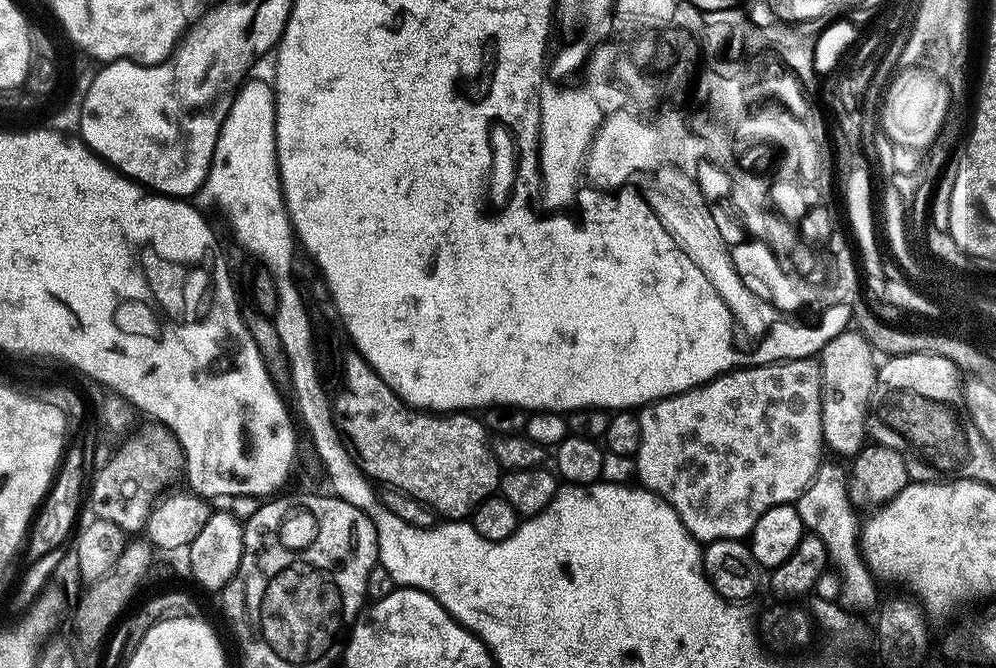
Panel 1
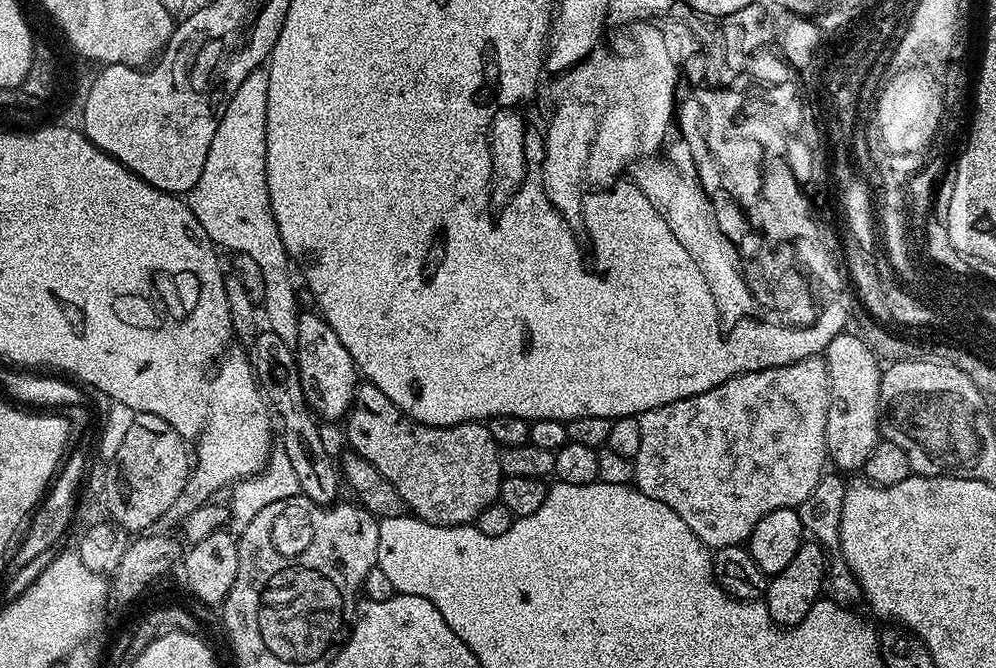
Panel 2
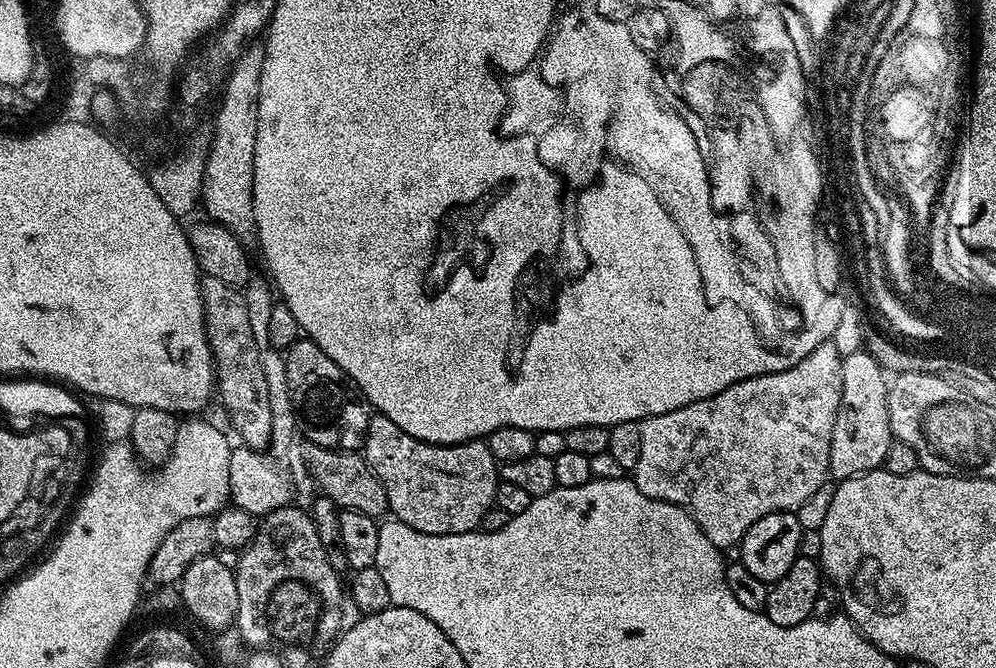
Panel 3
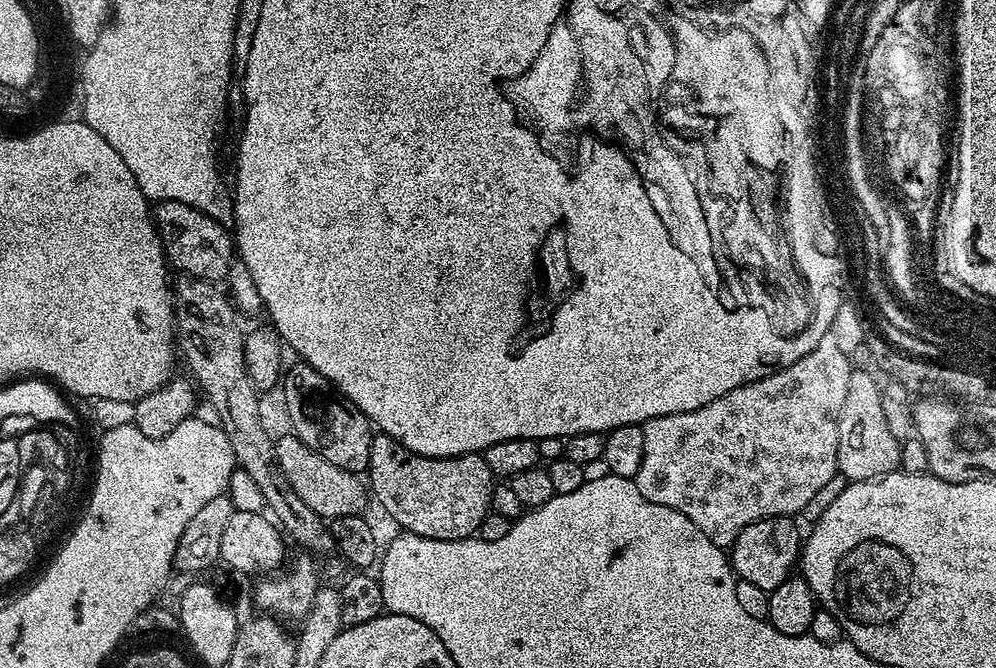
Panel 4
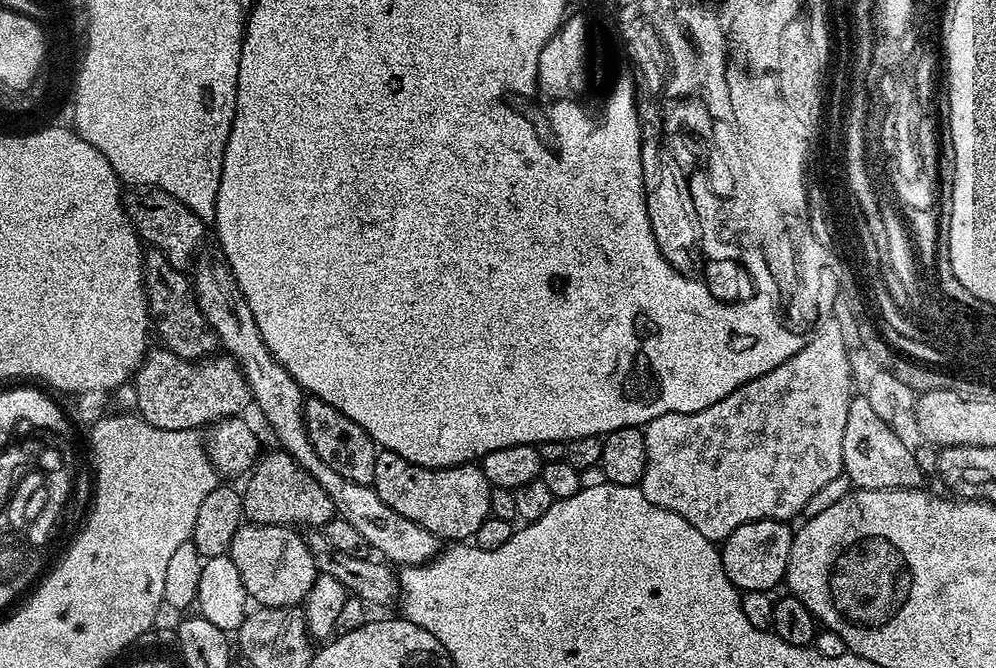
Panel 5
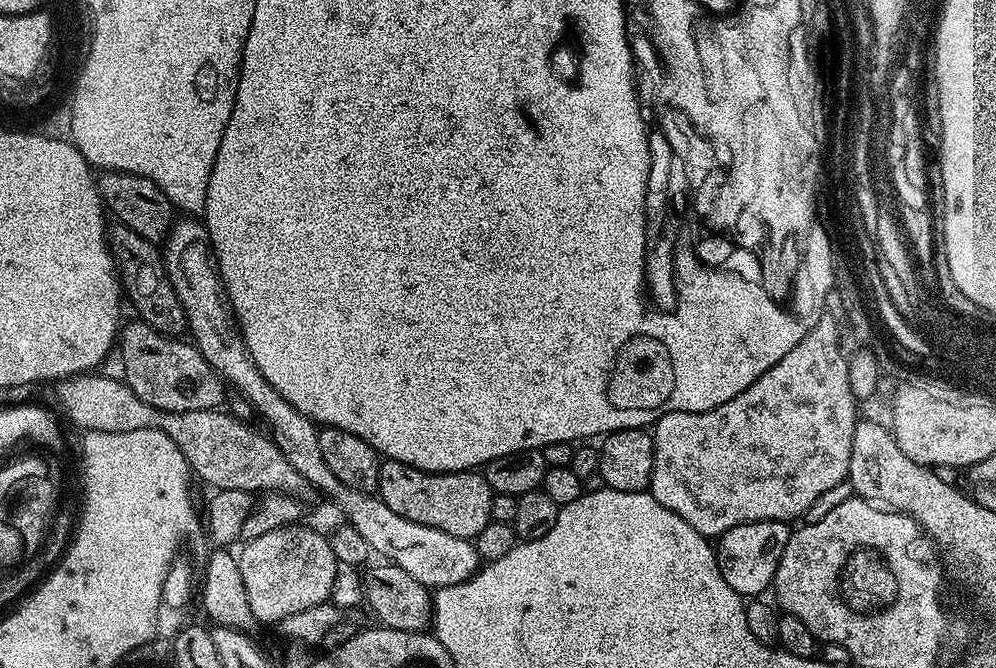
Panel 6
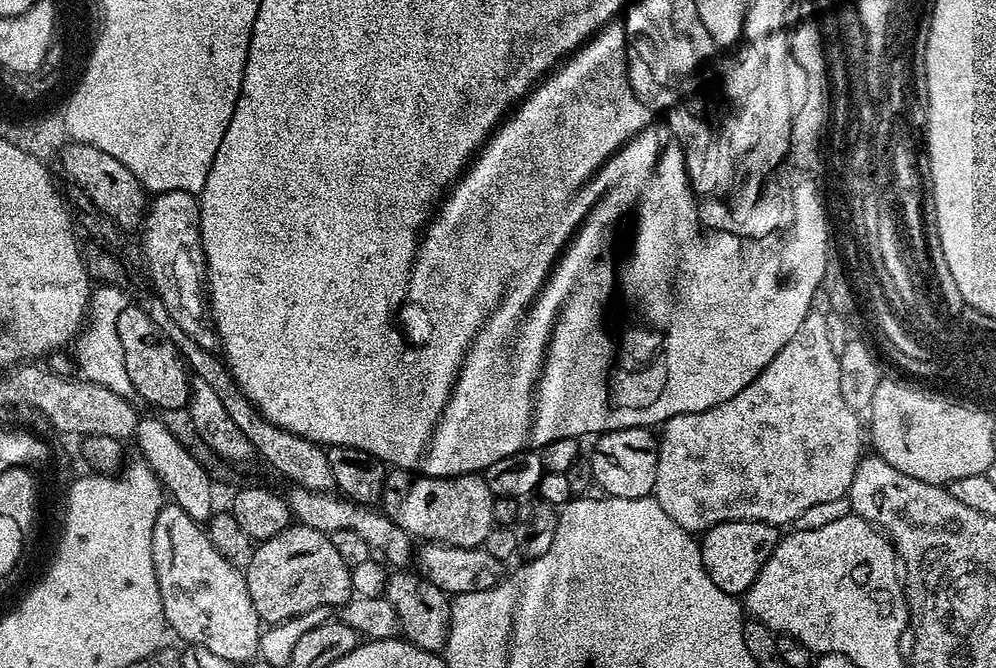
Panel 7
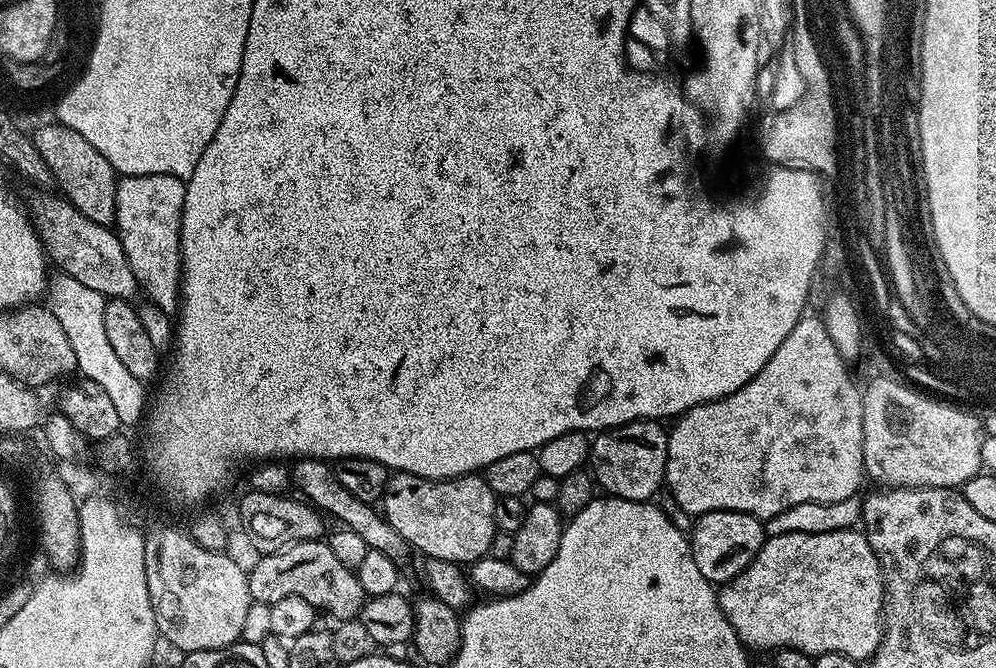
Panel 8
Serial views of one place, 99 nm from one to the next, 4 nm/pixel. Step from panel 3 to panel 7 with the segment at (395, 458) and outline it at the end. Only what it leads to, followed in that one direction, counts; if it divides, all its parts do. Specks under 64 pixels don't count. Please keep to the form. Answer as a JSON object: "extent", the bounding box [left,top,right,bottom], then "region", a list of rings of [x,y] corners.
{"extent":[382,470,496,548],"region":[[[392,470],[384,478],[382,511],[417,541],[479,548],[496,524],[493,499],[490,486],[486,486],[480,474],[421,476],[418,472]]]}

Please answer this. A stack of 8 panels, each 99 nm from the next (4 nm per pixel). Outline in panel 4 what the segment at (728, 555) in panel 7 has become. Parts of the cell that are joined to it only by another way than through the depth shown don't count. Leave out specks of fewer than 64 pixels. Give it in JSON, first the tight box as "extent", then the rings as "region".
{"extent":[730,516,802,593],"region":[[[771,516],[746,526],[730,549],[730,563],[737,577],[761,587],[767,593],[782,586],[787,576],[793,575],[802,547],[802,532],[800,536],[796,522],[791,516]]]}

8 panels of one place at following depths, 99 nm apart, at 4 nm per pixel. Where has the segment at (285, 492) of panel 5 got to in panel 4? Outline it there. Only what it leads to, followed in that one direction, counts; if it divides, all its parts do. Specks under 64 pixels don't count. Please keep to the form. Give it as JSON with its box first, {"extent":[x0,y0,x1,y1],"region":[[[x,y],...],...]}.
{"extent":[273,432,370,520],"region":[[[286,432],[286,435],[280,438],[278,436],[273,448],[283,476],[290,482],[298,498],[306,503],[310,510],[314,510],[321,519],[333,520],[338,517],[363,515],[367,511],[365,508],[368,500],[370,504],[370,492],[365,481],[357,473],[331,465],[326,458],[310,450],[292,432]]]}

